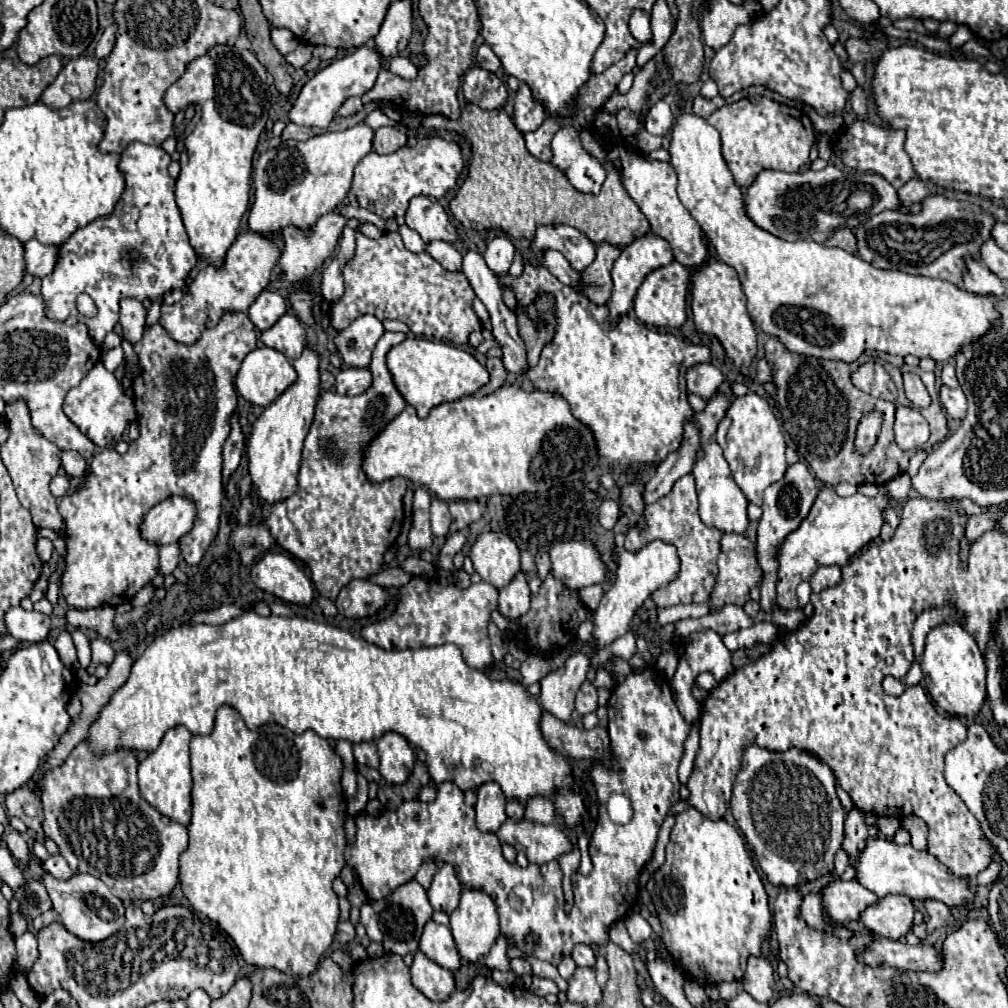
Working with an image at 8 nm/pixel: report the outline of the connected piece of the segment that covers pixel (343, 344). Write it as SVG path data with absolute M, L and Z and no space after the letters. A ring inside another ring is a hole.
M362 315L340 331L334 343L346 365L368 367L380 335L384 335L382 323L374 315Z

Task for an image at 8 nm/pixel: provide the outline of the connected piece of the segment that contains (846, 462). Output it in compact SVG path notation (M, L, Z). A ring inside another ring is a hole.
M770 337L764 345L766 349L766 361L772 369L776 393L778 393L778 403L780 403L780 413L784 421L784 429L788 435L798 441L798 451L808 463L808 467L814 471L816 479L820 479L826 487L834 487L842 481L846 483L888 483L896 475L906 473L908 469L908 459L916 453L904 451L898 447L894 441L894 413L896 413L896 403L876 399L864 391L860 391L852 383L852 373L868 363L876 361L874 357L862 355L856 363L846 365L846 363L836 363L836 361L824 361L816 357L806 357L788 351L776 337ZM876 411L882 415L882 429L880 435L874 443L874 447L860 455L856 451L856 427L860 419Z

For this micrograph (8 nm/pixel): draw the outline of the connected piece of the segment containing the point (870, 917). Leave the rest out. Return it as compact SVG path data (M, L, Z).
M886 895L876 905L868 907L860 919L866 929L874 931L880 937L898 941L906 937L914 927L914 903L904 895Z

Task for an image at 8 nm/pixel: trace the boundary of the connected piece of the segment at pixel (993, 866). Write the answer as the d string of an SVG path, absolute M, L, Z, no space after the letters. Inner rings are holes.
M992 861L982 873L978 873L978 885L992 885L996 879L1000 879L1000 861Z

